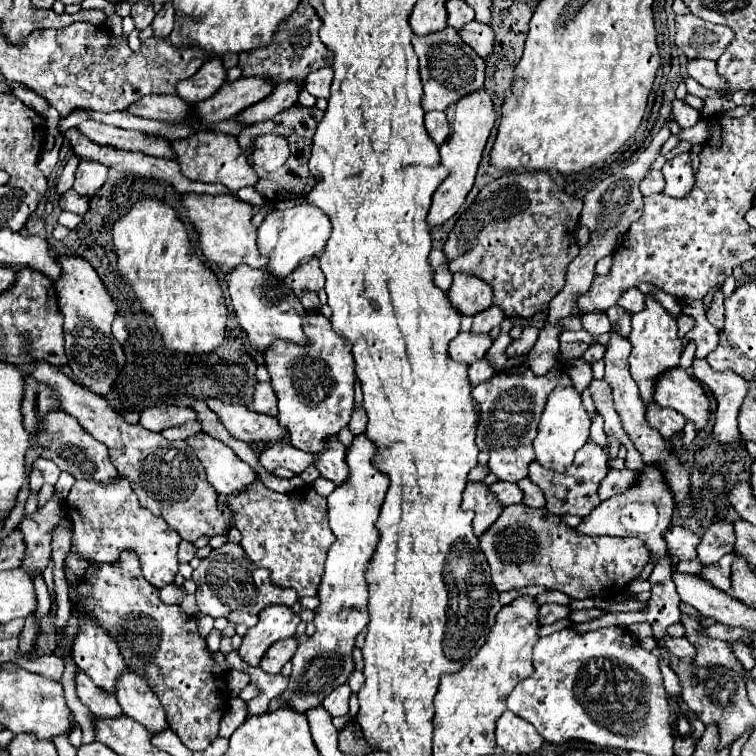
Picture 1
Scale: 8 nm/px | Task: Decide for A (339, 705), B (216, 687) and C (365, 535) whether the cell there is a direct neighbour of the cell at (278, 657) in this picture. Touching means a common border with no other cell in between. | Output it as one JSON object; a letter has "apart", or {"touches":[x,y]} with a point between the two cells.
{"A":"apart","B":"apart","C":{"touches":[295,652]}}

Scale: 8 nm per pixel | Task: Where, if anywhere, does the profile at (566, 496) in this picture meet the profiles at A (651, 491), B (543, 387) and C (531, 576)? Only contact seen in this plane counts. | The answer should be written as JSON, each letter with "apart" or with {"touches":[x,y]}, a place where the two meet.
{"A":{"touches":[592,509]},"B":{"touches":[528,468]},"C":{"touches":[551,512]}}

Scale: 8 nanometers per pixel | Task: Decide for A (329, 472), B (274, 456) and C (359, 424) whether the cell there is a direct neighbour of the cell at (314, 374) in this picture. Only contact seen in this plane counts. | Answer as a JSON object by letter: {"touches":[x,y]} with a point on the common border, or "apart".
{"A":{"touches":[325,443]},"B":{"touches":[299,449]},"C":{"touches":[350,416]}}

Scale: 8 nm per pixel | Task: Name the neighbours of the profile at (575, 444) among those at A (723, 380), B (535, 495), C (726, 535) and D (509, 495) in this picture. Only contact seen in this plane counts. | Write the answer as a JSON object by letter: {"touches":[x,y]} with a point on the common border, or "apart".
{"A":"apart","B":"apart","C":"apart","D":"apart"}

